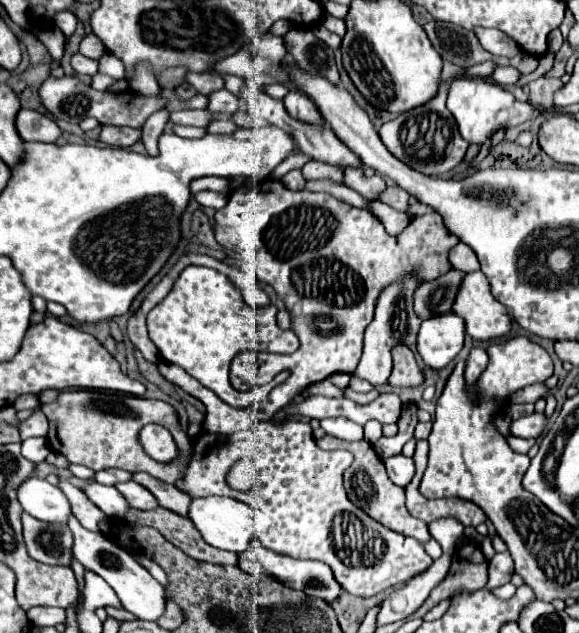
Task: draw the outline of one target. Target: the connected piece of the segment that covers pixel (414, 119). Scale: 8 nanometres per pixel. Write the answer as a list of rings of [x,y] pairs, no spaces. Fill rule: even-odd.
[[[486,61],[479,65],[466,68],[463,75],[455,75],[453,79],[445,81],[439,85],[439,91],[433,99],[429,99],[427,103],[419,105],[417,109],[399,113],[395,119],[383,123],[379,127],[379,137],[383,141],[383,145],[391,151],[391,155],[395,155],[399,161],[403,161],[405,165],[409,165],[411,169],[423,173],[423,175],[441,175],[447,173],[449,169],[453,169],[455,165],[461,163],[465,151],[467,151],[467,143],[463,141],[463,137],[457,131],[457,123],[453,119],[453,115],[449,113],[449,109],[445,107],[445,99],[447,99],[447,91],[449,91],[449,83],[462,77],[485,76],[490,77],[495,70],[495,64],[492,61]],[[409,121],[409,127],[407,127]]]

